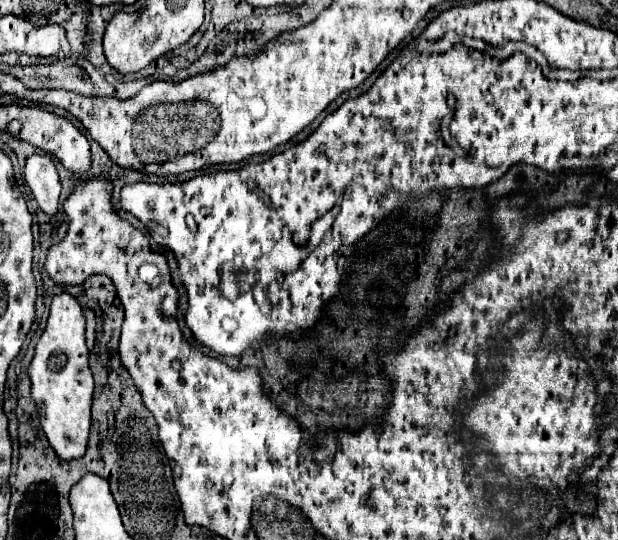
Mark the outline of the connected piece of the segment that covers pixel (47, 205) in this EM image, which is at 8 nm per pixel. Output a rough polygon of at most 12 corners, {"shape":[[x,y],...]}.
{"shape":[[34,154],[24,180],[44,212],[56,212],[61,184],[48,155]]}

